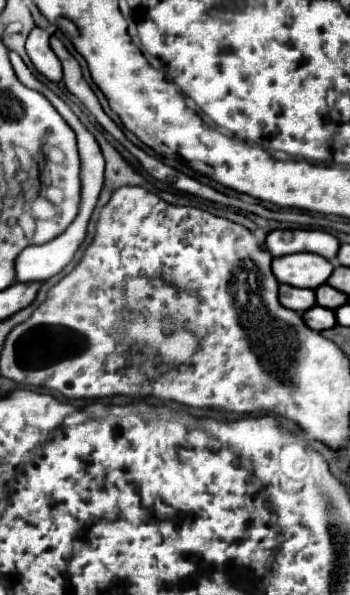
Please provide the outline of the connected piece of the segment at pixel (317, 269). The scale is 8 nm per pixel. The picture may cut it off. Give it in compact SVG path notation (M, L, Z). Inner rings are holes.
M298 253L298 255L284 255L272 261L272 271L280 283L292 287L308 287L316 289L318 285L326 283L334 265L324 259L322 255L314 253Z

